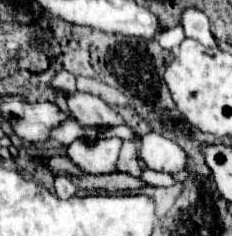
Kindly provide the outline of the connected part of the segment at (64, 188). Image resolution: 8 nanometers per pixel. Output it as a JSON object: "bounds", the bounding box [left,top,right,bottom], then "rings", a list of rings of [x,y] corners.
{"bounds":[54,176,78,198],"rings":[[[56,176],[54,188],[56,188],[58,198],[72,198],[72,196],[76,194],[76,190],[78,190],[78,188],[70,182],[70,178],[66,178],[66,176]]]}

